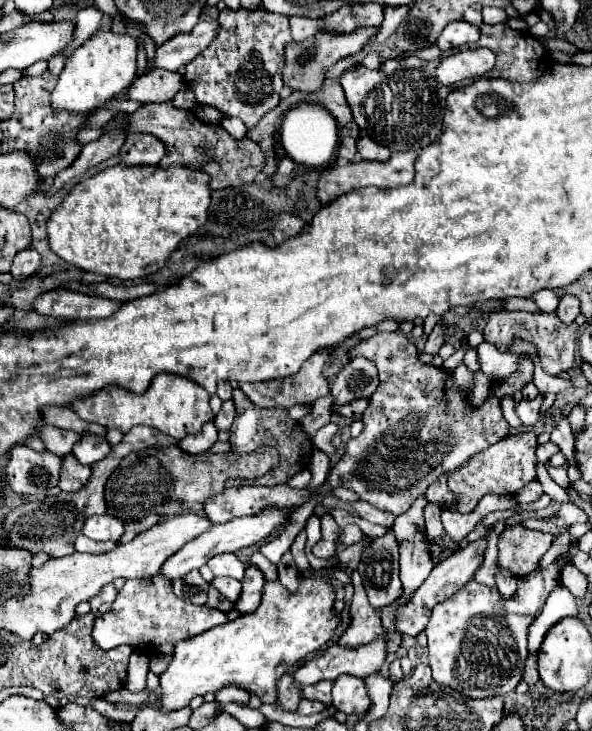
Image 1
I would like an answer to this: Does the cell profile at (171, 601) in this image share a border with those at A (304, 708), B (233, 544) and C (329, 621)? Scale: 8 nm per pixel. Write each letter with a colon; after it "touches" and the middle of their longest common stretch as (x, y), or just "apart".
A: apart
B: touches (164, 577)
C: touches (196, 636)

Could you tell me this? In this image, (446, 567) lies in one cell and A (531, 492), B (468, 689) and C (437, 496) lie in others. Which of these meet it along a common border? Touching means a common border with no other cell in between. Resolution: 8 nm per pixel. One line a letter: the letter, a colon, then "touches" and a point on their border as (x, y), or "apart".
A: apart
B: touches (445, 600)
C: apart

